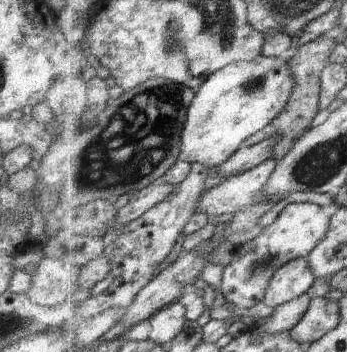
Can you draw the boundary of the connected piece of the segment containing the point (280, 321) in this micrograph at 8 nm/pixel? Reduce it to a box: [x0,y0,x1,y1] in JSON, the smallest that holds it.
[259,294,312,334]

